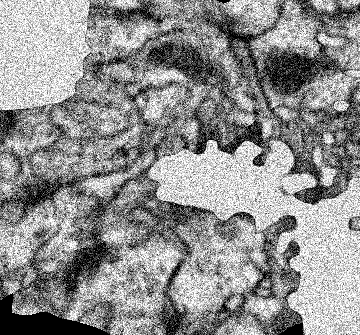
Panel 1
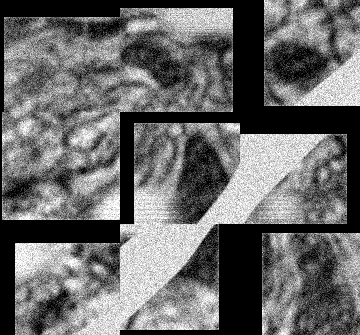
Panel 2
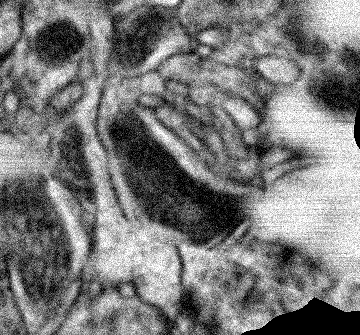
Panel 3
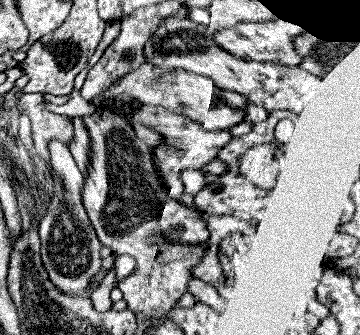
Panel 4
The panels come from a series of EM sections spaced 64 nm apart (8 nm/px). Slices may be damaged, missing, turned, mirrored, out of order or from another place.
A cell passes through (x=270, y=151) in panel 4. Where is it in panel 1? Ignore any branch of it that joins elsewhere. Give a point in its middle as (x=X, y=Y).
(x=86, y=121)

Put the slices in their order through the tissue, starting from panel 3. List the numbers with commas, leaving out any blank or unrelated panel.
3, 2, 1, 4

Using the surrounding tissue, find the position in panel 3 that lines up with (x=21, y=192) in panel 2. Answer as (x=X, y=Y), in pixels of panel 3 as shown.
(x=292, y=157)

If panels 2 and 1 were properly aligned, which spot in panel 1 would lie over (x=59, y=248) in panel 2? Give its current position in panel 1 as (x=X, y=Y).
(x=55, y=230)

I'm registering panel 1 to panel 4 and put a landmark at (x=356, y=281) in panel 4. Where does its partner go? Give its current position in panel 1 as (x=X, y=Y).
(x=18, y=209)

